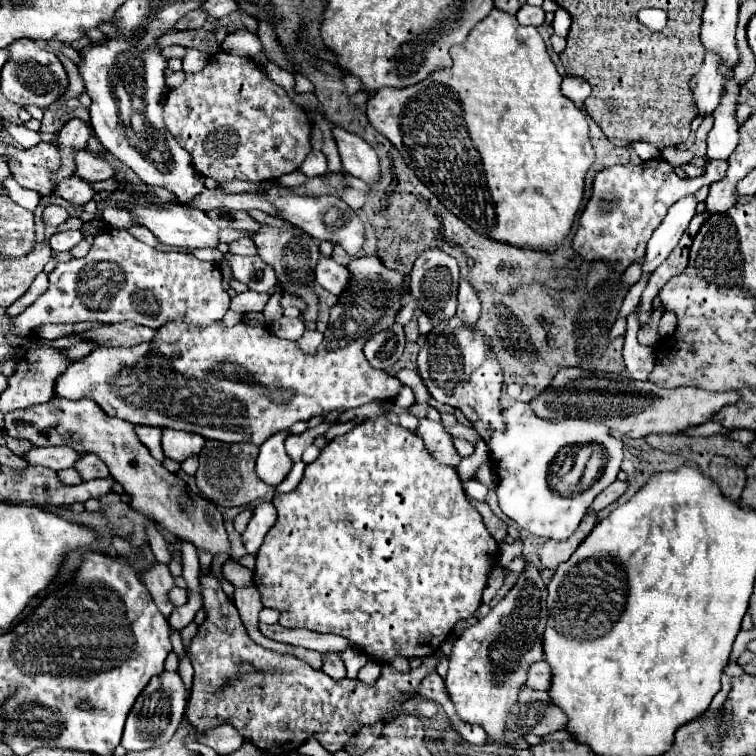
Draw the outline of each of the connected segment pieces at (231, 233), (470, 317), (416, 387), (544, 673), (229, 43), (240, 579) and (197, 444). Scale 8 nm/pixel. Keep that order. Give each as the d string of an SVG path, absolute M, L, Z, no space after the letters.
M226 228L220 232L220 242L234 242L236 238L254 238L254 234L248 234L244 230L232 230L232 228Z
M460 280L460 288L458 288L458 312L456 316L466 324L466 326L474 326L478 316L480 316L480 300L476 290L472 288L472 284L468 280Z
M400 370L398 374L396 374L396 378L400 378L406 386L410 386L412 390L414 390L414 394L426 394L426 388L424 388L424 382L422 382L422 378L418 376L418 372L416 370Z
M546 660L530 666L526 686L534 688L534 690L548 690L552 686L552 668L548 666Z
M244 28L230 32L222 44L222 50L236 56L244 56L244 58L256 58L258 54L264 52L260 38Z
M224 564L222 566L222 574L226 580L230 580L236 588L242 588L242 586L252 586L254 580L252 580L252 570L240 566L240 564Z
M164 430L162 434L162 448L166 458L178 460L182 462L184 458L198 454L204 446L204 438L200 438L198 434L184 434L184 432L176 432L176 430Z

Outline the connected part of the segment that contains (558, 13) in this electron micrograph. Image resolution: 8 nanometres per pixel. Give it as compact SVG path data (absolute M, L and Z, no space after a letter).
M559 7L554 13L554 20L552 22L554 34L566 38L570 30L571 22L571 16L568 12Z

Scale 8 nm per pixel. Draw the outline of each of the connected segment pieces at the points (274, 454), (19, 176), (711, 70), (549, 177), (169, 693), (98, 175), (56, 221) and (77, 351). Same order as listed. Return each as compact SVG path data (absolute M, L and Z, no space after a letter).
M280 430L272 438L268 438L260 446L260 454L256 460L256 474L262 482L276 486L280 480L286 478L292 462L284 450L284 440L290 436L288 430Z
M56 140L54 142L40 142L34 148L28 150L14 150L8 146L6 150L8 166L12 176L20 186L26 186L30 190L44 194L52 192L52 184L48 178L48 172L56 170L60 166Z
M712 50L706 52L700 70L690 80L690 88L696 98L698 114L704 116L720 106L720 100L726 90L726 76L724 76L722 58L716 52Z
M494 8L492 14L488 14L488 18L484 18L484 22L480 22L480 26L476 26L476 30L472 30L472 34L468 36L468 40L464 44L454 46L450 50L450 56L452 56L452 62L454 62L450 68L436 70L426 80L422 80L414 86L380 88L376 94L372 94L372 98L366 104L366 114L368 114L370 124L398 148L404 162L426 184L426 188L454 216L458 216L462 222L466 222L474 232L488 236L488 238L502 242L502 244L510 244L510 246L518 246L518 248L530 248L530 250L554 252L558 246L562 246L564 238L572 230L574 216L576 216L576 212L582 204L582 198L584 198L584 176L586 176L588 168L594 164L594 158L596 158L594 148L590 144L590 136L588 136L588 122L586 122L582 110L578 110L574 106L574 102L570 102L568 98L564 98L560 94L562 76L556 72L556 66L550 60L550 56L546 52L546 44L544 44L542 36L538 34L538 30L534 26L520 26L516 16L512 16L512 14L504 14L504 12Z
M164 672L154 676L148 686L136 698L122 736L122 746L126 750L144 750L148 746L160 746L172 738L186 710L186 684L178 672Z
M80 150L76 156L76 174L88 182L100 182L112 176L120 176L120 172L106 160L92 156L86 150Z
M50 204L50 206L44 208L44 222L46 222L46 226L60 226L68 218L70 218L68 210L62 208L60 204Z
M82 340L82 342L78 342L78 344L74 344L74 346L68 348L68 358L72 358L74 362L76 362L76 360L82 360L82 358L84 358L86 354L90 354L94 348L98 348L96 342L92 342L92 340Z

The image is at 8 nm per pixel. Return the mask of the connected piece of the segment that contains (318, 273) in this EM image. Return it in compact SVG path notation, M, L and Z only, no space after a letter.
M320 258L314 270L314 278L330 294L340 296L340 292L348 284L348 268L336 264L332 258Z

